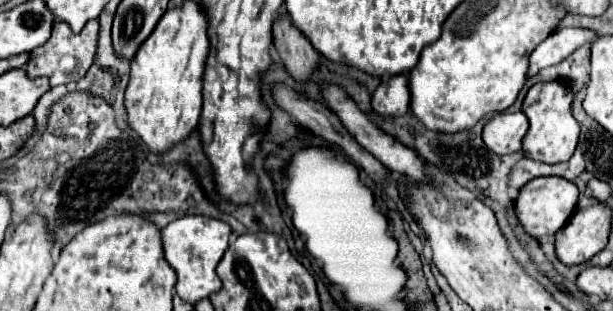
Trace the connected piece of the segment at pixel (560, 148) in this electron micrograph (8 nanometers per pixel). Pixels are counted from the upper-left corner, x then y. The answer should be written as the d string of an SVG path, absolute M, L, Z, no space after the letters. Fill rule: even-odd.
M563 81L537 83L529 89L523 101L523 113L529 119L529 133L527 139L523 141L525 155L543 163L561 163L573 155L581 127L571 113L571 103L573 103L573 91Z

